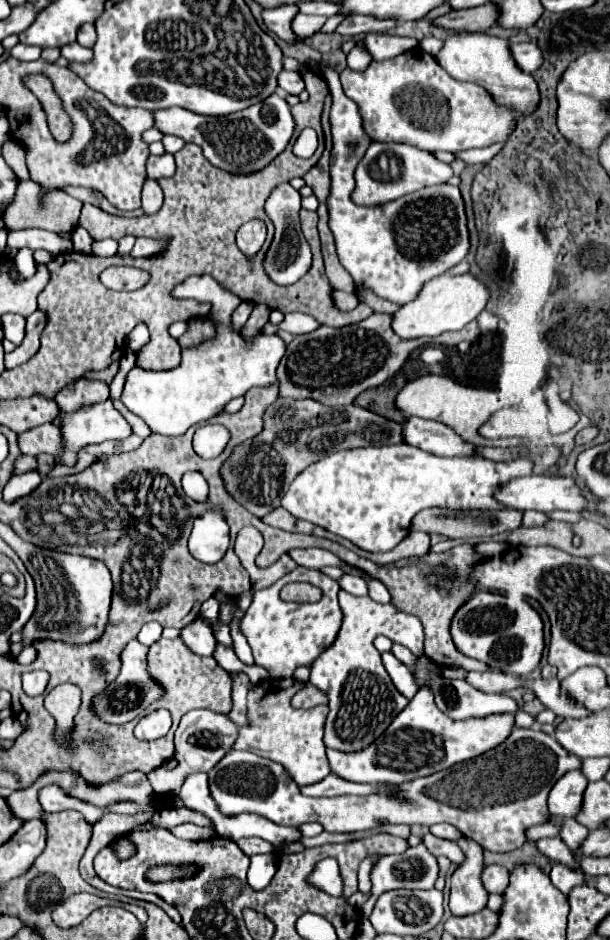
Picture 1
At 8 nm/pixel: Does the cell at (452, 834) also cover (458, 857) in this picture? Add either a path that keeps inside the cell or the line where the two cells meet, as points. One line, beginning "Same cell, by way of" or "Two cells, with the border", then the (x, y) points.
Two cells, with the border (427, 831), (432, 833), (432, 835), (435, 835), (436, 837), (456, 842)

